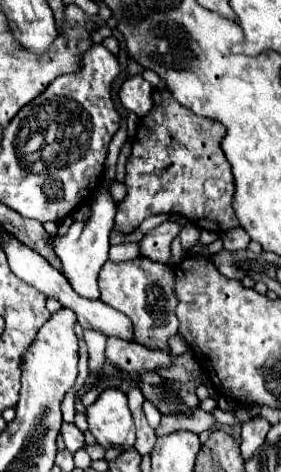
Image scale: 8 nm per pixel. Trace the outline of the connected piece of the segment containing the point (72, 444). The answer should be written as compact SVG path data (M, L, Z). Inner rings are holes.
M65 423L61 425L61 439L65 443L65 447L73 453L77 449L81 449L85 445L85 437L83 437L83 431L79 431L73 423Z

